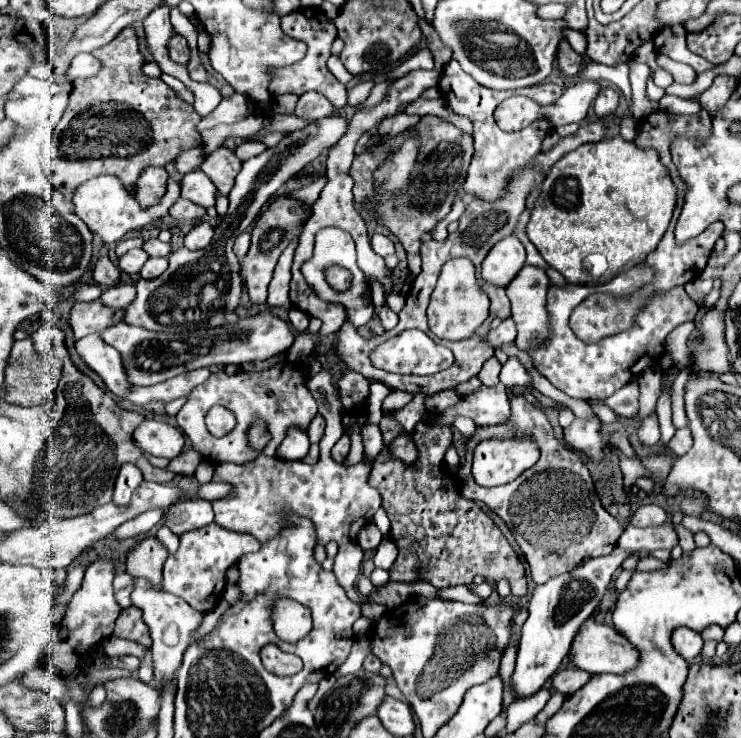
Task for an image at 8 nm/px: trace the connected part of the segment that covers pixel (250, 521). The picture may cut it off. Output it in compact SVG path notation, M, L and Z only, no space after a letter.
M322 368L316 376L308 380L308 390L318 402L318 414L326 420L326 440L320 440L320 460L314 466L308 466L304 462L288 462L282 458L268 458L260 454L254 462L248 464L218 464L214 468L213 481L222 481L232 488L228 498L214 500L214 514L216 522L228 530L240 528L240 532L250 532L260 542L270 540L276 536L284 524L280 510L292 508L298 516L308 516L318 534L318 542L326 544L330 540L336 540L340 550L335 557L332 571L338 583L345 589L347 596L356 604L361 605L361 595L355 590L354 583L361 573L362 548L356 542L358 530L368 524L374 516L374 512L380 508L382 498L378 490L374 490L368 484L368 474L372 468L372 462L376 460L376 454L384 448L382 432L378 424L365 424L361 430L361 437L364 445L366 458L350 466L348 470L340 466L332 456L330 450L342 436L342 412L344 406L340 406L340 394L336 394L336 386L332 380L332 374Z

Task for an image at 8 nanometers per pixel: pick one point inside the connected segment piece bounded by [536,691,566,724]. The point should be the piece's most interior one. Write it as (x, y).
(555, 702)

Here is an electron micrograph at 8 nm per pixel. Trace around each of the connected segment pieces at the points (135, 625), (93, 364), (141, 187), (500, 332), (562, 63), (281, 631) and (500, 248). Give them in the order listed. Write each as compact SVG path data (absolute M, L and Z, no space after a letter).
M130 606L130 608L122 610L122 614L120 614L120 616L118 616L118 620L116 620L114 634L116 634L118 638L136 640L136 642L144 644L146 648L150 648L150 646L152 646L152 640L150 640L148 628L144 626L142 614L140 614L140 610L136 610L136 606Z
M90 334L78 340L76 352L104 380L112 394L122 396L130 388L130 382L126 380L126 372L122 368L120 354L112 350L112 346L108 346L98 334Z
M150 166L148 170L142 170L138 182L136 182L136 198L142 206L154 206L160 202L162 194L166 192L166 178L168 172L164 168Z
M512 318L502 320L502 324L498 328L488 332L488 340L492 342L492 346L504 344L504 342L514 342L514 338L516 338L516 324L512 322Z
M560 42L560 50L558 50L558 68L568 74L568 76L574 76L582 70L582 56L576 54L568 42Z
M292 600L278 602L272 618L274 618L276 634L284 642L296 642L296 640L304 638L308 634L308 630L312 628L310 610L298 602L292 602Z
M516 236L502 238L500 242L496 242L496 246L492 246L492 250L482 262L484 280L498 286L506 286L524 266L524 254L524 246Z

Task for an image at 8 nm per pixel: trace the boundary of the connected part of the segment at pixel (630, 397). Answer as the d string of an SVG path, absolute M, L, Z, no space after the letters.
M633 380L620 388L616 394L612 394L610 398L601 400L601 402L606 404L606 406L610 406L620 416L636 418L638 412L640 412L638 398L640 398L639 384L637 380Z

